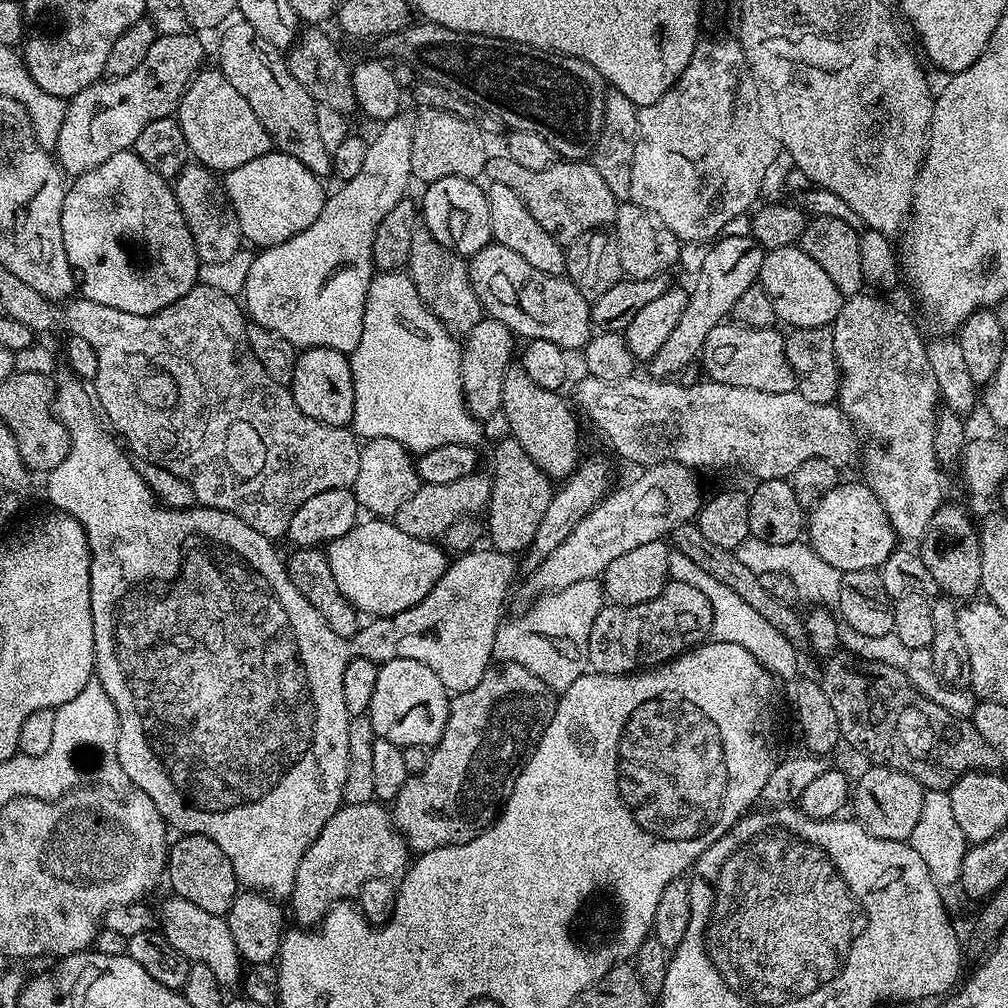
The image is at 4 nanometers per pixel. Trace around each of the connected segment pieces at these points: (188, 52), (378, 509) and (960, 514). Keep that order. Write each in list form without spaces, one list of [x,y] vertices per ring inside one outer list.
[[[172,32],[169,36],[157,35],[154,46],[146,53],[146,58],[138,62],[138,70],[130,70],[125,76],[102,78],[82,90],[67,103],[66,118],[59,130],[54,154],[61,169],[70,176],[77,176],[110,158],[110,154],[129,151],[136,143],[139,134],[150,122],[173,115],[180,106],[180,100],[193,76],[205,67],[204,44],[196,36],[184,32]]]
[[[374,438],[361,447],[358,478],[351,489],[365,513],[376,518],[392,518],[398,506],[420,489],[421,483],[413,453],[404,448],[402,442],[394,442],[394,438]]]
[[[945,502],[930,518],[930,526],[919,541],[918,551],[922,562],[930,570],[934,582],[938,582],[941,593],[952,598],[972,598],[980,592],[982,578],[982,550],[980,549],[980,533],[977,525],[956,504]]]

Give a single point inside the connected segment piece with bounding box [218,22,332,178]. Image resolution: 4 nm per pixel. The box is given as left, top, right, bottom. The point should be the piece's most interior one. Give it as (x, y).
(259, 71)

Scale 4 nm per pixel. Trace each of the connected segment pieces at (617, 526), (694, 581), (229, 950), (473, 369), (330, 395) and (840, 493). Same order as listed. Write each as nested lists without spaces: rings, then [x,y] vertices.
[[[667,460],[665,464],[645,467],[641,472],[644,473],[637,480],[630,481],[625,488],[618,489],[619,487],[617,487],[615,490],[609,491],[608,495],[594,506],[594,510],[590,514],[586,514],[586,518],[582,518],[582,522],[578,522],[578,526],[574,526],[574,530],[570,530],[570,535],[567,536],[566,542],[562,542],[562,546],[557,546],[554,554],[550,554],[550,558],[546,558],[546,562],[539,564],[533,572],[527,573],[528,581],[524,585],[522,585],[523,583],[519,585],[519,588],[521,587],[520,596],[524,602],[531,602],[547,593],[572,586],[574,582],[603,577],[604,571],[610,566],[610,562],[614,562],[614,558],[627,554],[630,550],[635,550],[645,542],[671,537],[672,531],[676,527],[682,526],[684,523],[693,523],[699,517],[702,507],[700,480],[696,477],[699,475],[692,468],[680,464],[676,460]]]
[[[675,550],[669,551],[668,554],[668,574],[672,580],[686,582],[694,586],[694,590],[702,590],[702,594],[706,594],[712,611],[710,633],[712,640],[734,642],[734,646],[742,646],[744,650],[750,650],[750,654],[754,654],[754,658],[758,658],[758,662],[781,681],[788,679],[791,681],[797,675],[795,674],[797,645],[788,641],[774,626],[770,626],[770,623],[766,622],[765,618],[762,618],[762,615],[758,614],[745,599],[734,594],[733,590],[722,585],[713,575],[706,574],[701,567]]]
[[[169,895],[169,900],[158,908],[158,924],[162,929],[164,937],[193,964],[202,964],[209,967],[218,978],[222,986],[236,984],[240,980],[240,967],[242,961],[240,951],[230,934],[230,926],[224,916],[215,916],[207,910],[202,910],[200,906],[186,901],[178,895]]]
[[[482,318],[478,322],[478,326],[474,326],[474,330],[463,337],[460,354],[460,377],[462,378],[462,390],[464,391],[464,405],[467,406],[468,413],[481,422],[487,422],[495,412],[497,415],[504,407],[502,402],[502,382],[506,378],[508,369],[513,367],[514,364],[512,343],[514,343],[514,337],[510,329],[502,322],[491,318]]]
[[[305,348],[297,355],[294,378],[290,385],[298,410],[314,422],[339,428],[351,425],[354,414],[354,378],[352,361],[345,353],[333,348]]]
[[[842,482],[812,505],[806,516],[806,540],[818,554],[818,558],[830,562],[830,566],[837,568],[841,574],[854,570],[879,569],[880,565],[886,562],[886,558],[890,558],[892,551],[898,547],[897,534],[890,526],[890,518],[882,502],[878,502],[878,494],[874,494],[874,490],[870,490],[863,482],[857,484]]]

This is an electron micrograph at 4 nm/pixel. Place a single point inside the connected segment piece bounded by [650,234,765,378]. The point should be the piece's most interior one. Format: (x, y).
(733, 265)

